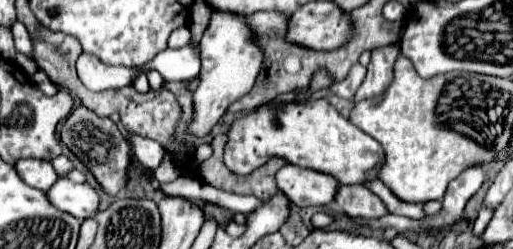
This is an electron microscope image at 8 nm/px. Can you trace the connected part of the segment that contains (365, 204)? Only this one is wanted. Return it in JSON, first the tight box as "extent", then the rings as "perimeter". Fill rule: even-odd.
{"extent":[334,186,390,220],"perimeter":[[[340,186],[334,206],[336,210],[344,212],[350,218],[374,220],[390,214],[384,202],[380,200],[380,196],[376,196],[364,186]]]}

